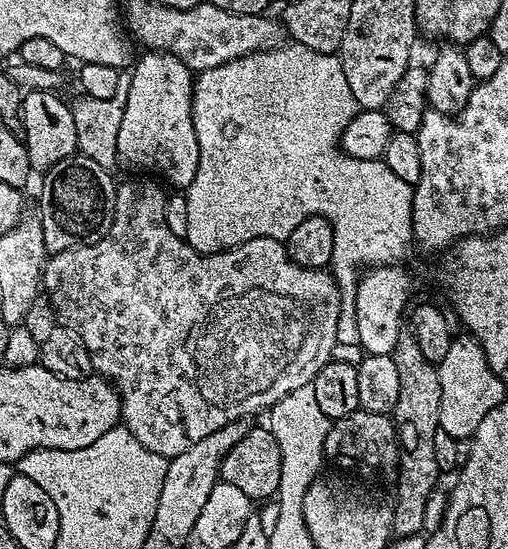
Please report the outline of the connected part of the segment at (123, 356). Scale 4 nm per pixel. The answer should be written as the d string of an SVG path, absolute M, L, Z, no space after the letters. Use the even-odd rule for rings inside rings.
M146 179L150 180L126 180L123 184L121 181L115 187L114 217L108 234L104 234L104 238L100 238L100 242L95 244L53 253L42 269L42 288L45 299L46 296L50 299L50 304L58 315L57 323L81 338L92 358L94 372L110 381L118 391L118 397L122 400L121 423L136 438L136 442L140 442L140 446L152 450L152 454L169 458L184 454L188 446L196 446L200 438L208 438L208 434L232 422L254 418L257 412L265 413L276 402L280 402L284 394L292 394L292 390L300 390L300 386L313 384L316 374L335 355L343 293L329 271L296 266L296 262L288 258L285 243L276 238L252 238L252 242L244 242L228 252L213 252L210 256L203 256L192 245L187 244L185 239L172 234L165 222L167 189L157 179Z

